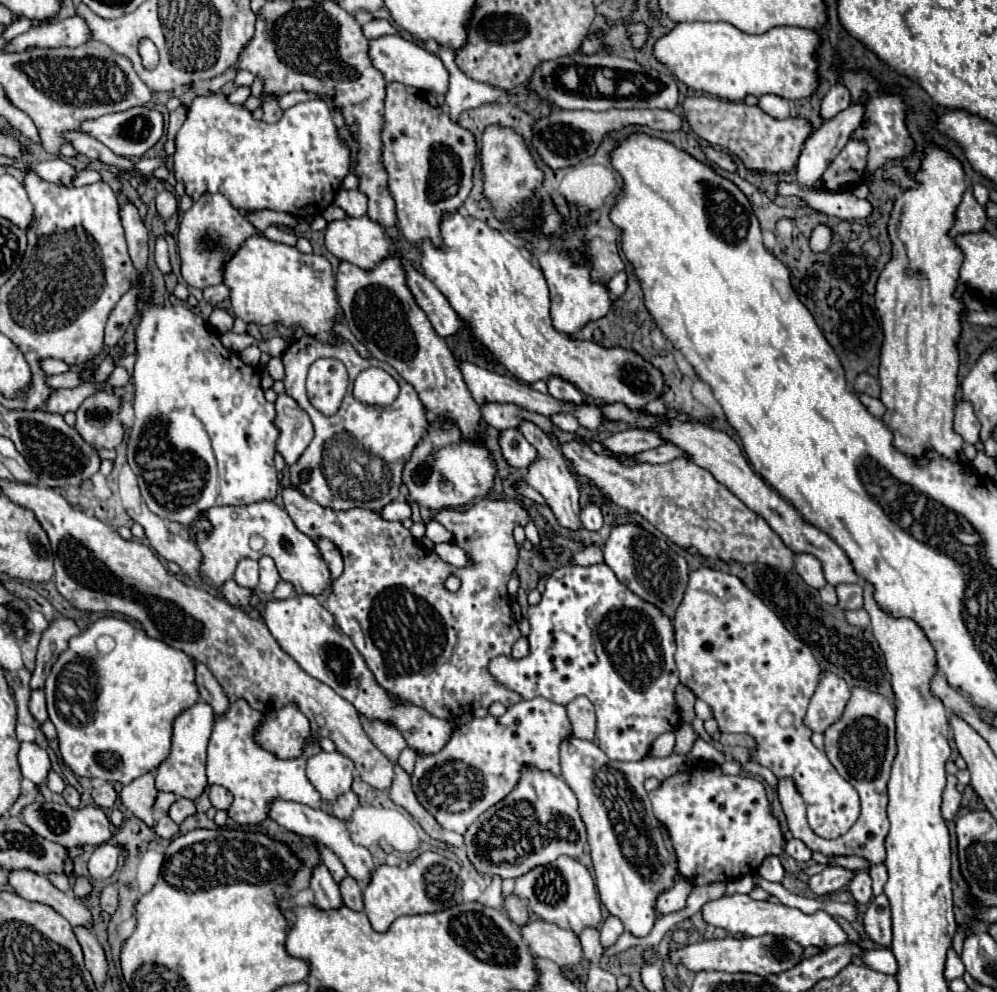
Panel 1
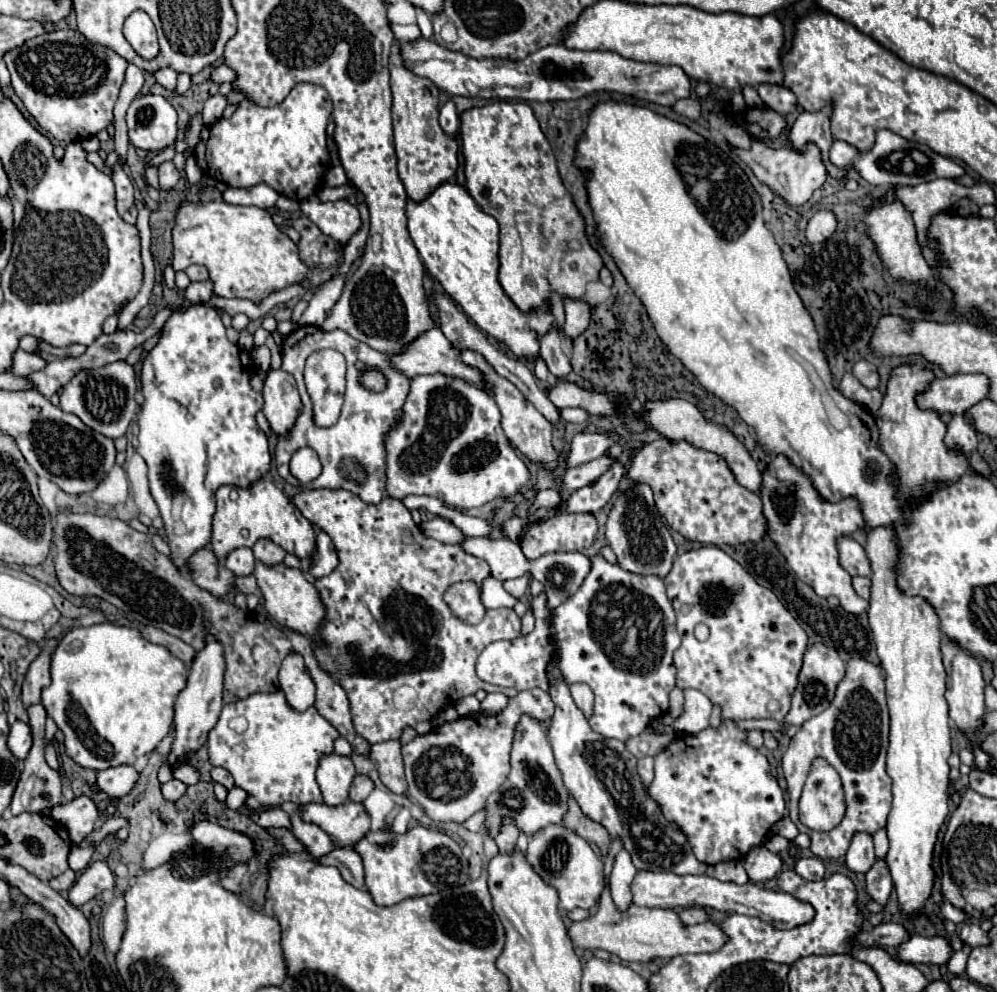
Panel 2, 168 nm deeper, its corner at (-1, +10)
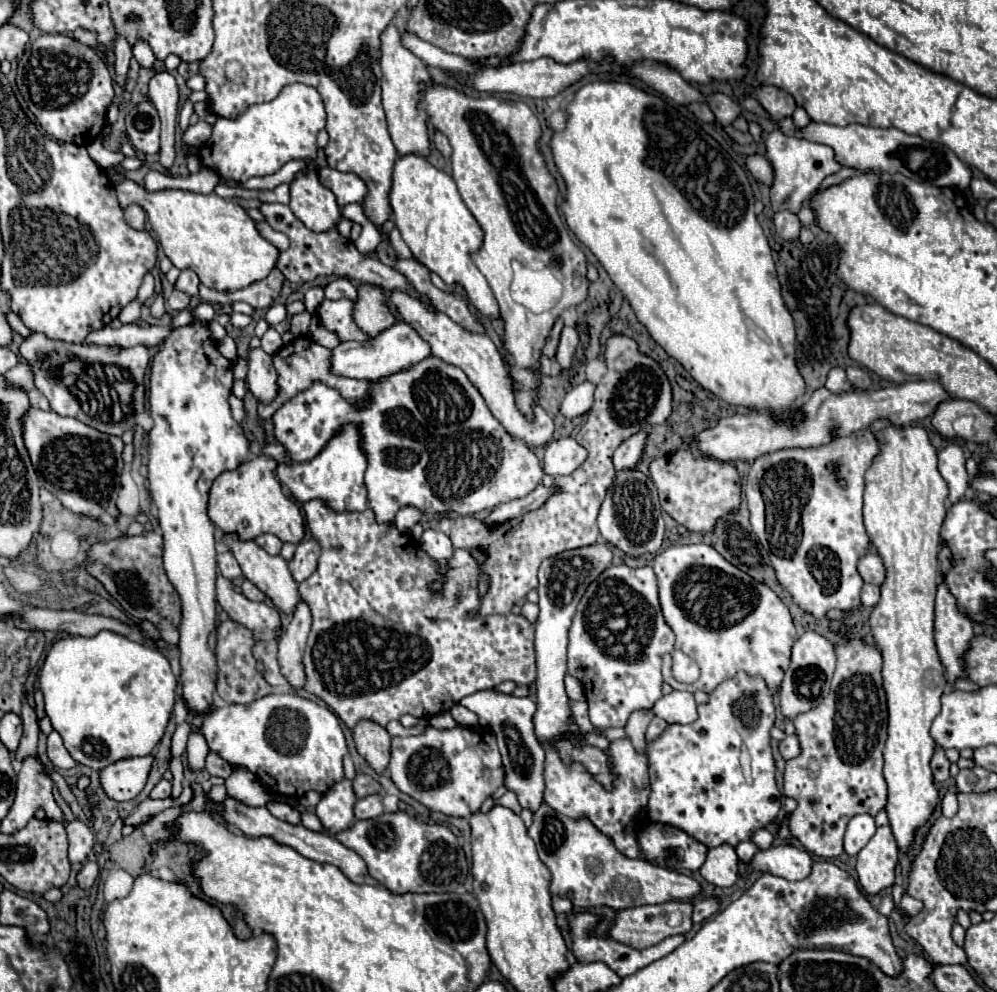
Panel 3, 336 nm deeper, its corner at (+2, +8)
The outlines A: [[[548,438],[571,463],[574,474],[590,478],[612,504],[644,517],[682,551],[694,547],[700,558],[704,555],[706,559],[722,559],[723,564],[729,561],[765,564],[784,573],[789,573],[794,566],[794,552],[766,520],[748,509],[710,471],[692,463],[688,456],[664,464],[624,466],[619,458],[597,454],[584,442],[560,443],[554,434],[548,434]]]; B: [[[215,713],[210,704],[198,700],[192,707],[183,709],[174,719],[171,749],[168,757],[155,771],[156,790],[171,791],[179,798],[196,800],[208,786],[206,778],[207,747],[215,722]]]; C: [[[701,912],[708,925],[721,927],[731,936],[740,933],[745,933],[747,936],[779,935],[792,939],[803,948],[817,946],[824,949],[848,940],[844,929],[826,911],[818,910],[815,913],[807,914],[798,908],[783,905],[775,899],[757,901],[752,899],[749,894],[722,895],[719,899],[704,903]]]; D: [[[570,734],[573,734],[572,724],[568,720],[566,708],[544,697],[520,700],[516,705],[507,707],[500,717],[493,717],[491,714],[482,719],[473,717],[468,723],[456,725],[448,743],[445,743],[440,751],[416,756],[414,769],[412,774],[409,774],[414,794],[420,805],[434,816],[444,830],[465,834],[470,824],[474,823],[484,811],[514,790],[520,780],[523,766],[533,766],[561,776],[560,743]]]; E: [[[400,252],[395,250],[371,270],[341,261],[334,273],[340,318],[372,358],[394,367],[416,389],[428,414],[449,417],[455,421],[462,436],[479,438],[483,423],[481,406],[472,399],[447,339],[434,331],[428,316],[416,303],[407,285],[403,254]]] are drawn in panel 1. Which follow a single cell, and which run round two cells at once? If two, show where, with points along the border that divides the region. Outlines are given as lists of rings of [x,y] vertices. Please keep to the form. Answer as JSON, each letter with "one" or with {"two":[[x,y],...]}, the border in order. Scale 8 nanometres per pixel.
{"A":"one","B":"one","C":"one","D":"one","E":"one"}

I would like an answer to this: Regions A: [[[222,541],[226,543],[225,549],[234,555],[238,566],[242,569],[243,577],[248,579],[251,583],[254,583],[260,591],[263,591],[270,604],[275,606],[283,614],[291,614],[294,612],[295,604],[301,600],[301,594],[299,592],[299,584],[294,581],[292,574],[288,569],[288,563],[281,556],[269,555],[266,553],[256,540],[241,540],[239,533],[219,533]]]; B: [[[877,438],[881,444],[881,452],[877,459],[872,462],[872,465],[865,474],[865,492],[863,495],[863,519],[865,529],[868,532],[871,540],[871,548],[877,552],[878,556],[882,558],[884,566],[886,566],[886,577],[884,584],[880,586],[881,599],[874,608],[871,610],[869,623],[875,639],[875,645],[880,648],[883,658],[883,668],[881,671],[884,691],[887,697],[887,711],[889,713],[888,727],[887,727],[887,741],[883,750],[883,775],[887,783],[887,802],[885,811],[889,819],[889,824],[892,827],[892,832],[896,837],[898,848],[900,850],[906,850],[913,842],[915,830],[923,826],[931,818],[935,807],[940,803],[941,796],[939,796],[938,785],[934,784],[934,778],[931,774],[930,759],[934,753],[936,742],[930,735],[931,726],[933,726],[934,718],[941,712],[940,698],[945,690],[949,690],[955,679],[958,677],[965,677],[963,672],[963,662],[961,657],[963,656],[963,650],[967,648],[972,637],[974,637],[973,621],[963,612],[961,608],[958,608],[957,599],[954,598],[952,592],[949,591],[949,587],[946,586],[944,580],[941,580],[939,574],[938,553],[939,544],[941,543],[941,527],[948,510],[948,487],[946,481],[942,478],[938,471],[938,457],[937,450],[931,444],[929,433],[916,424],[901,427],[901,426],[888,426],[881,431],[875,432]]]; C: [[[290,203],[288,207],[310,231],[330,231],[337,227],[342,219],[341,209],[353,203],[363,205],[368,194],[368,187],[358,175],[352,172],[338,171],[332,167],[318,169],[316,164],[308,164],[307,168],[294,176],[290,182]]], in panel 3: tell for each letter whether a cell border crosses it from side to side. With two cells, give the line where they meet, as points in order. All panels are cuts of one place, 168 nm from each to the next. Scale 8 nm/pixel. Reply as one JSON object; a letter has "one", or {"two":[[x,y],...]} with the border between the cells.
{"A":"one","B":{"two":[[941,580],[934,595],[933,638],[950,686]]},"C":{"two":[[319,169],[317,175],[320,181],[334,195],[337,206],[340,209]]}}

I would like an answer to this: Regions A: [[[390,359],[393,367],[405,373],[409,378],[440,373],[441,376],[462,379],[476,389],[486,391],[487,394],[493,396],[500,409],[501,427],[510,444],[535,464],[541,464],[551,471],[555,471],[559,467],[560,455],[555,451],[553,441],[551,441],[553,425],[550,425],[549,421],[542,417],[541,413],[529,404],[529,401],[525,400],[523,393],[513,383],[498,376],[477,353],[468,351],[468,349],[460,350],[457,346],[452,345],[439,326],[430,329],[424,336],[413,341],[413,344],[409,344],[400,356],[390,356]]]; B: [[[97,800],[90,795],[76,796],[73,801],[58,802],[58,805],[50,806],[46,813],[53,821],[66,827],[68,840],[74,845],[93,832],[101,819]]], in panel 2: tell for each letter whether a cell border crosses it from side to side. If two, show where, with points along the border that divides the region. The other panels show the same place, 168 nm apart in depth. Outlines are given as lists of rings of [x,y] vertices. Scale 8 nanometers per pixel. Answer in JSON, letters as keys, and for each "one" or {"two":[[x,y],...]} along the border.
{"A":{"two":[[461,350],[461,359],[476,366],[485,375],[485,379],[491,385],[491,394]]},"B":"one"}

